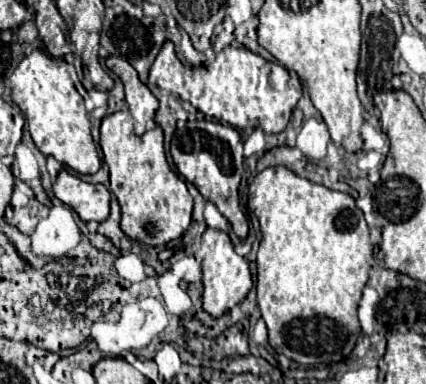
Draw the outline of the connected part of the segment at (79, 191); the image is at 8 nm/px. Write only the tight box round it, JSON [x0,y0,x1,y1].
[54,168,111,222]

